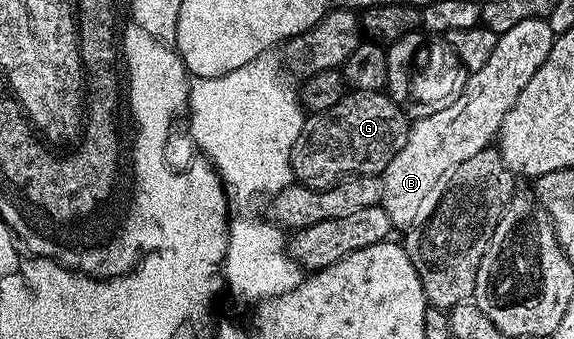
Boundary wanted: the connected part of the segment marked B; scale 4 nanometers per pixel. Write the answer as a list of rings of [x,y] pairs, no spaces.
[[[539,17],[523,19],[523,23],[498,36],[491,59],[487,59],[486,65],[479,67],[479,71],[470,73],[465,90],[455,103],[451,103],[451,107],[416,118],[410,124],[403,151],[391,159],[383,174],[380,200],[385,205],[390,226],[398,225],[401,231],[408,231],[433,216],[439,199],[449,190],[455,167],[494,144],[507,111],[511,111],[511,107],[515,107],[515,99],[519,99],[519,91],[523,91],[531,75],[543,67],[554,36],[548,20]]]

